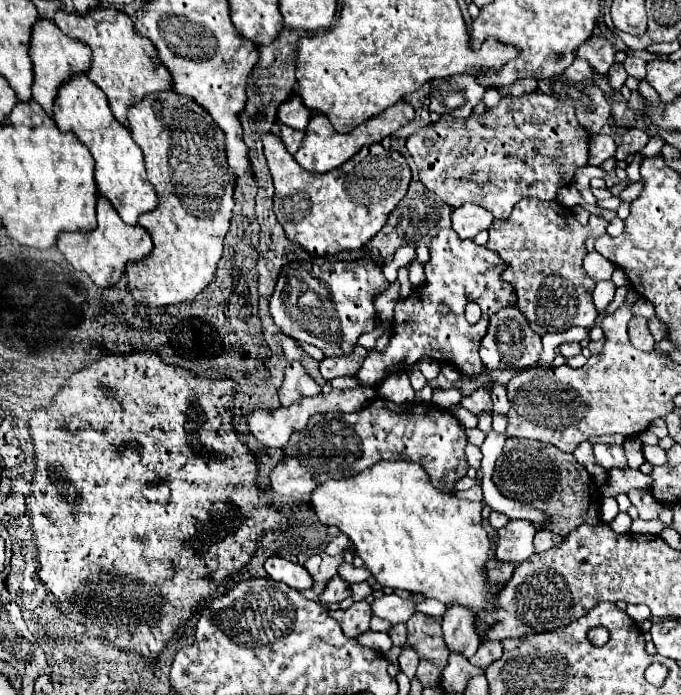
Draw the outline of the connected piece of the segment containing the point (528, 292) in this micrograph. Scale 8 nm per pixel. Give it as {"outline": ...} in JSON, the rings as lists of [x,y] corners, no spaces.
{"outline":[[[524,198],[514,206],[512,214],[506,220],[492,222],[492,226],[488,228],[490,238],[488,238],[486,248],[496,252],[502,258],[502,262],[506,264],[506,268],[502,272],[502,280],[514,288],[516,298],[518,298],[516,306],[528,318],[528,322],[534,322],[534,324],[546,328],[548,332],[566,332],[574,326],[582,326],[582,328],[594,326],[598,314],[592,304],[592,290],[594,290],[596,282],[592,282],[592,278],[588,278],[588,274],[584,274],[582,260],[588,254],[586,238],[588,236],[599,238],[604,235],[608,223],[592,214],[589,223],[582,226],[574,218],[574,214],[568,208],[564,208],[560,202],[556,202],[556,200],[544,202],[540,198]]]}

